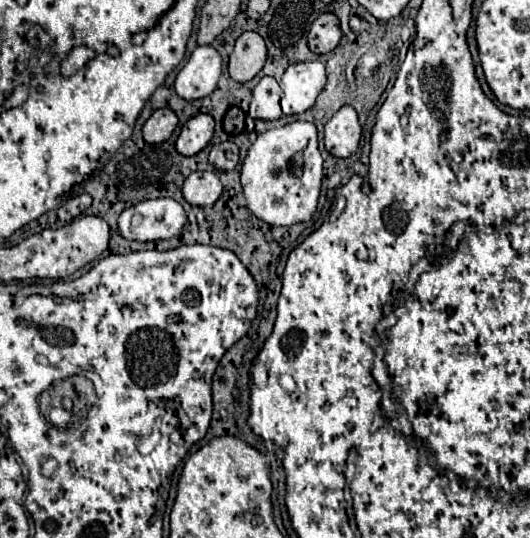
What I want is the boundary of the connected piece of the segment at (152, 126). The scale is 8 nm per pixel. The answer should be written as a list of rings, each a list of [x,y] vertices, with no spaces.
[[[161,108],[161,110],[155,110],[151,114],[151,118],[145,122],[143,126],[143,138],[149,142],[149,144],[157,144],[157,142],[165,142],[173,130],[177,126],[177,116],[171,108]]]

